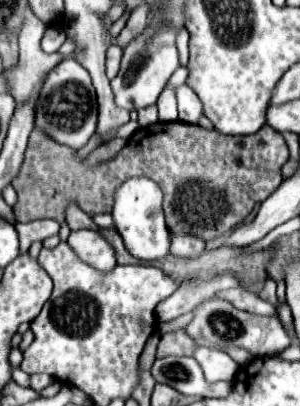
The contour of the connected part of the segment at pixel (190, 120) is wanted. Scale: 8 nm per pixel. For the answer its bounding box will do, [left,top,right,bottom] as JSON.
[176,84,204,126]

